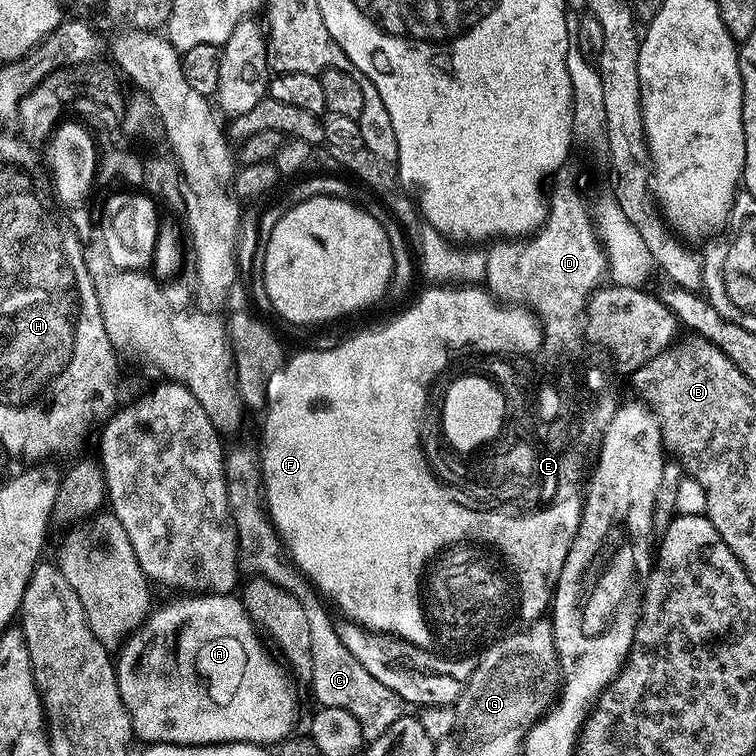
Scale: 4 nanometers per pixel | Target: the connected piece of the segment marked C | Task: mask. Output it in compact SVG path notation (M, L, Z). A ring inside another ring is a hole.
M236 452L225 459L224 470L228 481L226 494L229 495L229 512L240 543L241 569L248 574L264 576L282 590L289 591L306 610L307 623L310 625L310 674L312 692L317 700L315 703L322 708L341 708L354 714L362 726L365 741L376 740L383 732L390 730L400 716L405 715L404 701L394 694L394 690L390 690L390 686L382 686L382 682L378 682L378 678L367 672L362 662L358 662L358 658L354 658L354 654L342 646L342 638L338 638L336 633L337 625L332 624L324 610L325 601L316 585L285 555L286 549L272 524L272 517L268 515L257 457L253 453L251 456L248 452Z

